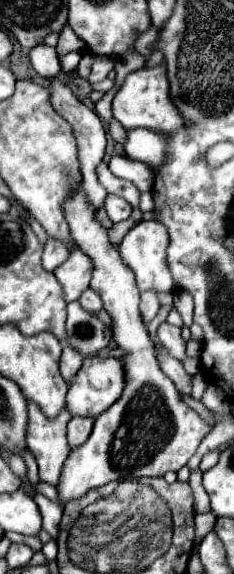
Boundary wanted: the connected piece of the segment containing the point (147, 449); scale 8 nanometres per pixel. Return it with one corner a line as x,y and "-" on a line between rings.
78,186
70,194
70,198
62,204
62,210
76,246
94,264
90,288
100,294
104,310
114,320
114,340
122,350
128,352
124,356
124,394
106,412
96,416
90,438
84,442
84,446
70,452
68,460
64,462
64,470
56,488
60,502
68,504
76,498
82,498
88,490
104,486
112,480
164,476
164,472
168,470
178,472
194,456
202,438
212,430
212,426
180,400
178,390
174,388
170,378
162,374
154,356
154,344
148,336
146,324
140,318
140,290
134,282
134,272
122,260
118,246
110,242
108,230
96,218
98,210
90,206
90,202
86,202
82,186

